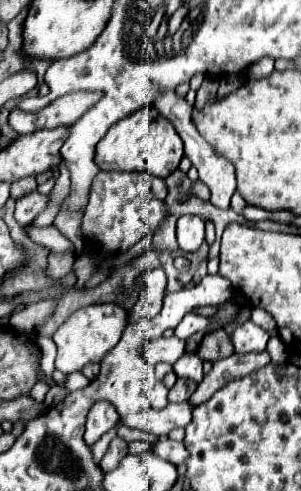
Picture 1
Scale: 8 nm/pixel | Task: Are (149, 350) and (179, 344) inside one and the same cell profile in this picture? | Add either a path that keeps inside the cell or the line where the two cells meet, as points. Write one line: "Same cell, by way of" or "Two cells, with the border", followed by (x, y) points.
Same cell, by way of (158, 346)

